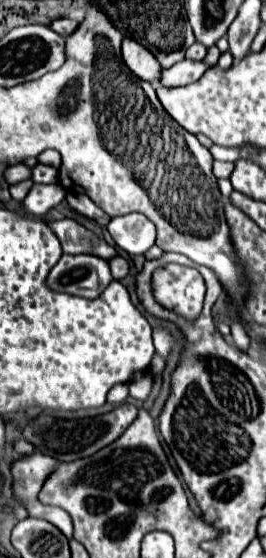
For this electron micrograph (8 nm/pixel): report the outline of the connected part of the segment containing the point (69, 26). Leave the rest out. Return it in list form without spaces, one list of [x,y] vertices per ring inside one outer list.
[[[57,18],[57,20],[51,22],[51,28],[53,28],[57,34],[61,34],[61,36],[73,34],[77,26],[79,26],[79,24],[77,24],[75,20],[71,20],[71,18]]]

